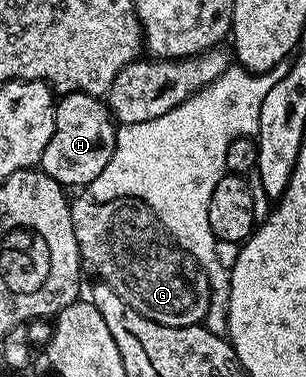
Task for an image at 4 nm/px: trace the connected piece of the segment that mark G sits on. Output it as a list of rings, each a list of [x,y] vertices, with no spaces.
[[[87,195],[71,202],[74,235],[80,248],[80,259],[97,273],[101,282],[107,283],[130,307],[134,307],[146,319],[162,323],[166,327],[190,327],[203,322],[210,307],[210,283],[188,253],[183,253],[176,242],[161,227],[152,208],[144,201],[133,201],[131,197],[119,197],[113,201],[93,201]]]

